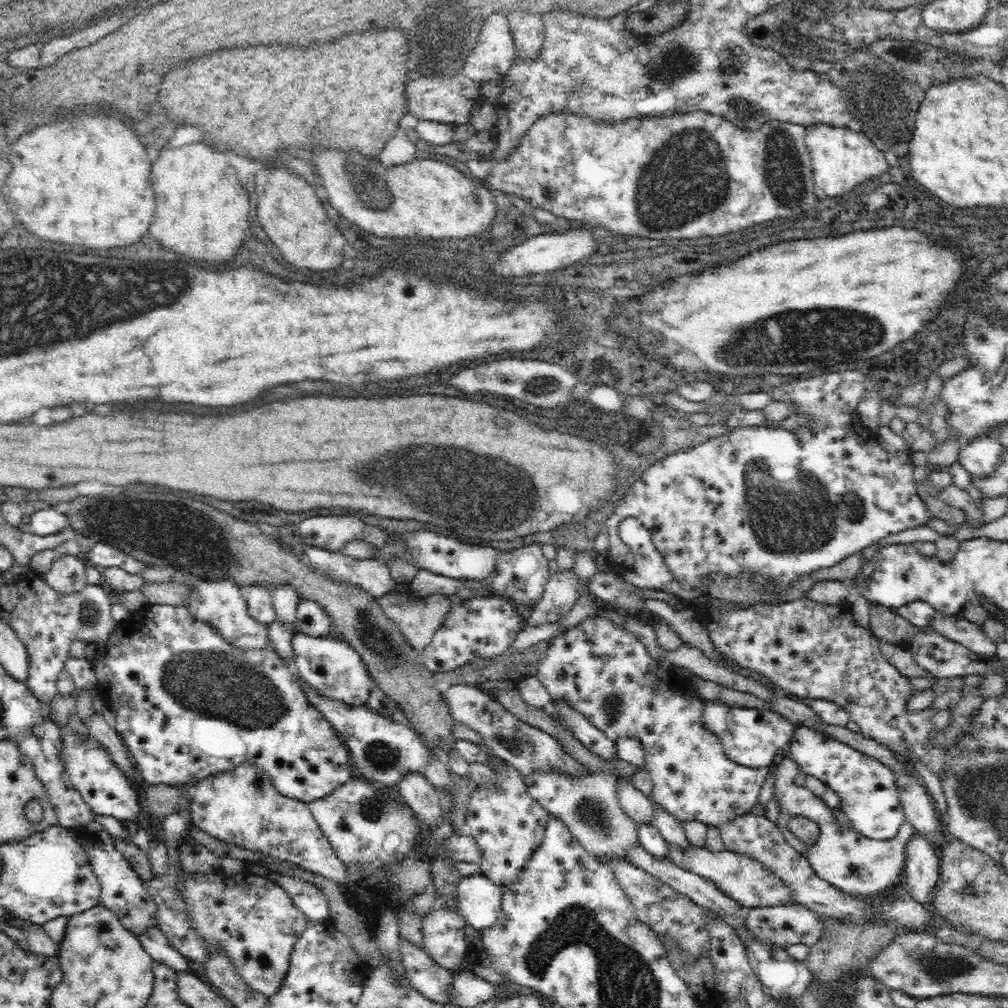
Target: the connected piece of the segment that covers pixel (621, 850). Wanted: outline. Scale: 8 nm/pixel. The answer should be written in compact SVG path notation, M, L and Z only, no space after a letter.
M584 768L584 776L570 776L561 770L532 772L525 777L529 795L550 816L560 818L570 830L571 836L586 850L602 862L608 859L627 859L630 848L640 846L640 826L626 815L618 803L618 776L609 770L592 772Z

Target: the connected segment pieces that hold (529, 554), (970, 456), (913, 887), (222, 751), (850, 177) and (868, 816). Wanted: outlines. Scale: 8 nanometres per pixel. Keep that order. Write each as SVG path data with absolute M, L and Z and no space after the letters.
M538 544L514 548L508 552L499 552L494 570L489 576L489 584L495 593L504 598L510 598L521 610L532 609L540 602L545 584L551 577L548 561Z
M992 433L962 444L958 461L972 476L985 477L997 467L1005 450L1001 440Z
M915 832L906 851L903 890L916 902L930 906L930 898L939 882L939 848L933 845L929 838Z
M149 604L141 610L133 612L126 621L120 622L119 626L120 630L114 634L111 640L105 644L96 643L95 656L92 658L97 676L97 685L94 688L98 695L105 699L106 707L116 714L117 733L122 737L133 757L139 777L146 784L175 786L184 783L184 785L196 786L202 779L210 775L228 773L242 763L248 763L258 765L258 768L266 771L278 793L293 798L295 801L310 803L332 794L334 790L346 784L346 781L354 776L352 766L350 766L351 754L341 741L336 729L315 706L310 704L298 679L290 672L283 658L275 650L256 650L255 648L242 650L238 646L230 644L222 635L218 634L213 626L194 618L188 605Z
M818 124L807 128L805 145L811 158L811 171L817 188L822 188L828 196L842 196L854 186L870 180L888 170L884 152L878 150L870 138L860 132L852 132L848 127L834 127Z
M800 725L790 742L790 756L809 778L825 782L840 798L840 808L851 826L863 836L874 840L891 840L906 823L899 799L897 774L878 760L854 750L830 735Z

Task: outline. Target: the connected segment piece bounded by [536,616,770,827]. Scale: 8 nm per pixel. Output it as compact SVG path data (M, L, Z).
M586 617L579 623L574 628L569 629L564 635L554 637L550 641L550 646L548 646L545 656L537 664L536 676L548 689L553 702L568 703L570 707L584 715L592 725L604 732L610 740L616 741L618 738L626 738L626 736L637 738L645 750L644 768L650 773L650 778L652 779L653 789L650 794L652 802L662 806L667 814L672 814L681 824L694 820L695 822L718 827L722 822L730 822L732 818L738 818L738 816L751 813L758 803L759 792L770 772L768 767L752 768L750 766L742 766L730 760L723 751L720 739L711 730L708 730L702 722L703 703L700 697L695 692L692 692L692 690L688 690L688 688L674 685L671 668L654 659L647 651L646 646L642 644L642 641L638 637L635 637L632 632L613 624L608 617Z

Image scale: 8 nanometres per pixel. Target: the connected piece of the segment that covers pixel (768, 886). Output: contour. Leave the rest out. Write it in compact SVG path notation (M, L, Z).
M690 845L686 850L671 846L667 858L678 867L712 881L724 894L738 901L740 905L749 908L769 907L795 901L791 888L772 871L762 867L762 862L754 860L750 854L728 852L727 849L712 853L707 848L695 848Z

